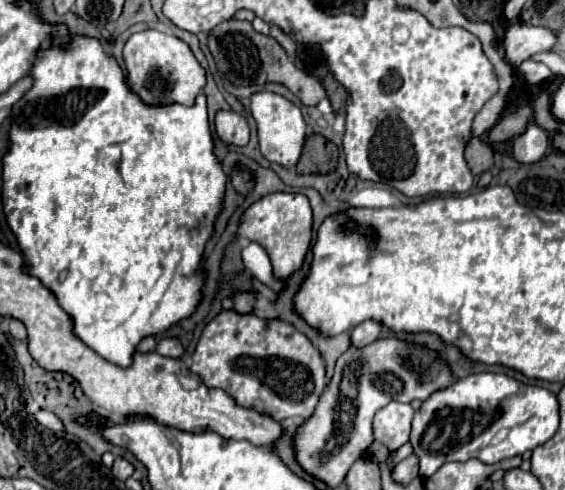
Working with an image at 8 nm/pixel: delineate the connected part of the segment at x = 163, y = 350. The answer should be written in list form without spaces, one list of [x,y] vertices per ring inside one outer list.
[[[161,338],[157,342],[157,348],[155,348],[161,356],[169,356],[169,358],[179,358],[183,354],[183,346],[177,338]]]

